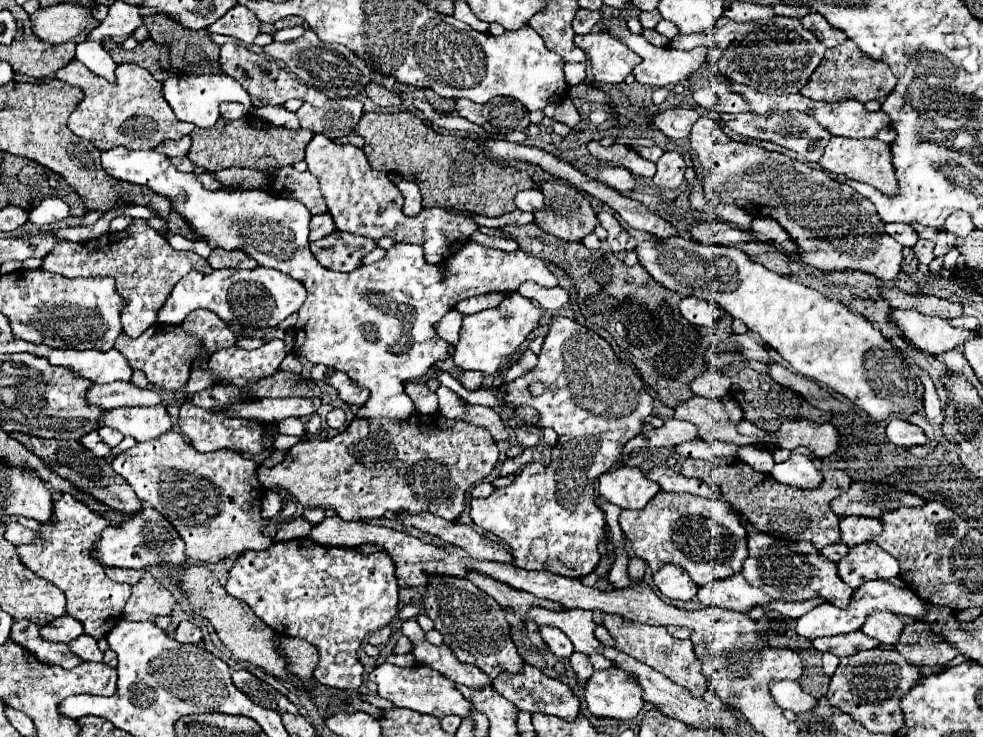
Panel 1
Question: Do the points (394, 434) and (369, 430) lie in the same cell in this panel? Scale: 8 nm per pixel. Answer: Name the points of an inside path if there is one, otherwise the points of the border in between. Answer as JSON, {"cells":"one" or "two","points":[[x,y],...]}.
{"cells":"one","points":[[380,437]]}

